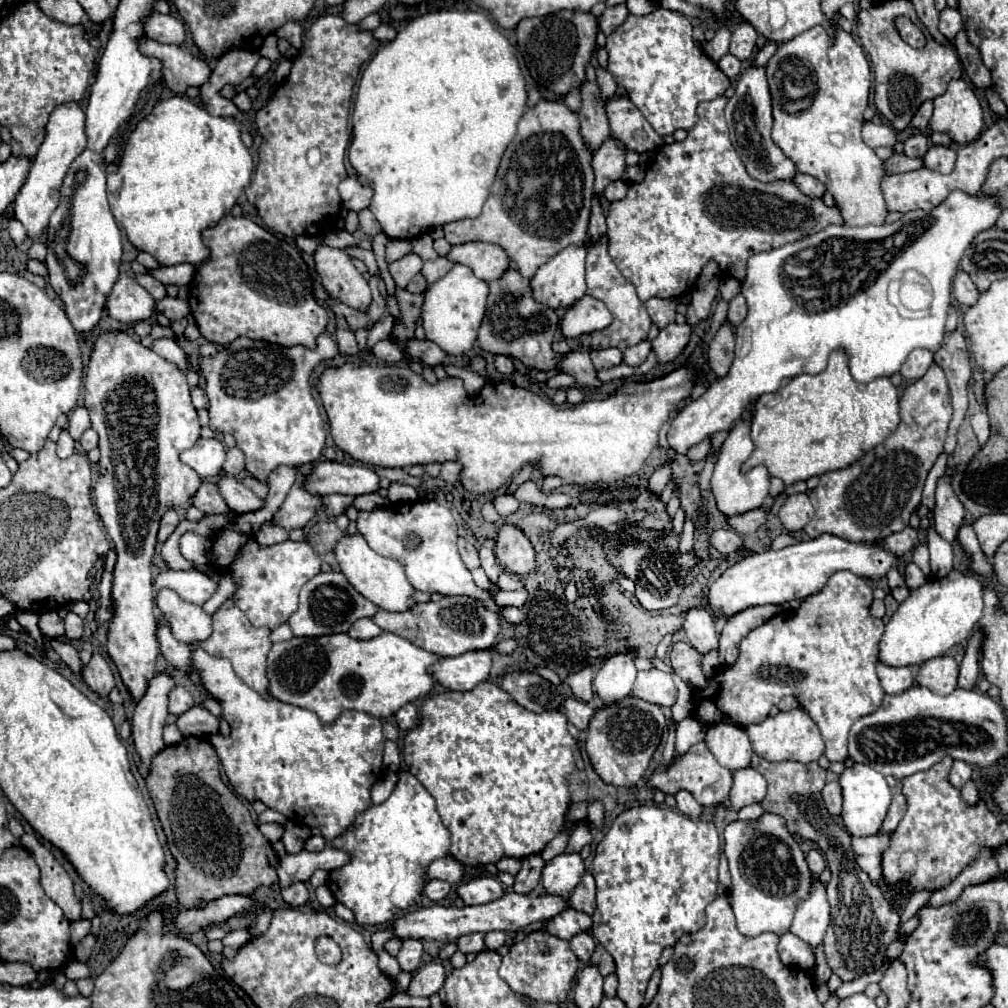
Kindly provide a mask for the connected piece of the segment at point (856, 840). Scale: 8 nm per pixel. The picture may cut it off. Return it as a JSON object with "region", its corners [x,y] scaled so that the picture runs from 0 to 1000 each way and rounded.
{"region":[[[866,828],[866,830],[846,830],[844,842],[848,846],[850,858],[864,870],[864,874],[870,878],[874,874],[874,848],[882,838],[884,828]]]}

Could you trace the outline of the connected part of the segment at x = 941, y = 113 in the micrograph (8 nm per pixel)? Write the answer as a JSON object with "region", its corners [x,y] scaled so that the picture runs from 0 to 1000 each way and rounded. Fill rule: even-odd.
{"region":[[[955,78],[943,80],[939,90],[928,98],[922,128],[941,134],[951,144],[971,136],[975,130],[975,110],[965,88]]]}

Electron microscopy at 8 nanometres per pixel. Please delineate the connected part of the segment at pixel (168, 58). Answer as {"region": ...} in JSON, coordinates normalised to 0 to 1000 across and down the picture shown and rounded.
{"region":[[[138,37],[136,43],[144,57],[160,61],[162,80],[176,94],[182,94],[186,86],[199,86],[209,74],[203,59],[189,55],[178,45],[164,45],[148,37]]]}

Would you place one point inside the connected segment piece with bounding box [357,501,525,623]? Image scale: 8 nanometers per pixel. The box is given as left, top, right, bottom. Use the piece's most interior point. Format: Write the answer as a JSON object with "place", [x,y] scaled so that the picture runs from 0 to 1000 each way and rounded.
{"place":[427,553]}

